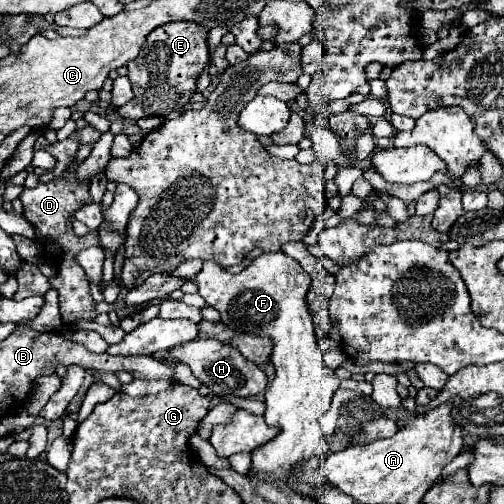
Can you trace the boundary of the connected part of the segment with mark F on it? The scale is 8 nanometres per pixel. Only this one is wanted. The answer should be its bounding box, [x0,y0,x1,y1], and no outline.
[194,253,340,497]

